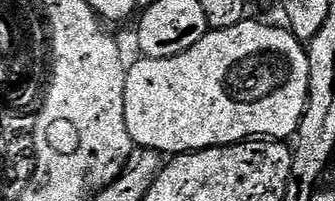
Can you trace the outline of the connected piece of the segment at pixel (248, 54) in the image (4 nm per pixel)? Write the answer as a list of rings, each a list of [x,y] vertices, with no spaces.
[[[253,18],[239,22],[239,26],[231,26],[227,30],[210,30],[206,36],[191,50],[183,50],[183,54],[175,54],[175,58],[137,58],[128,65],[125,73],[125,121],[134,145],[138,148],[150,148],[162,154],[180,154],[182,152],[202,152],[204,148],[224,148],[226,144],[239,144],[254,138],[272,138],[282,142],[288,141],[297,131],[299,122],[305,113],[309,97],[309,53],[302,41],[293,37],[288,27],[272,28],[269,24],[260,24]]]

